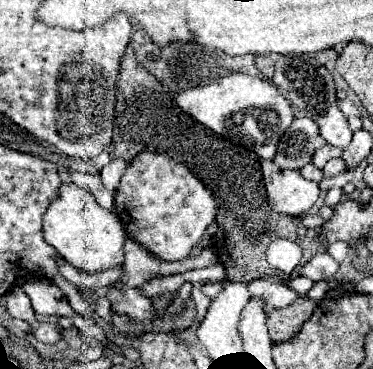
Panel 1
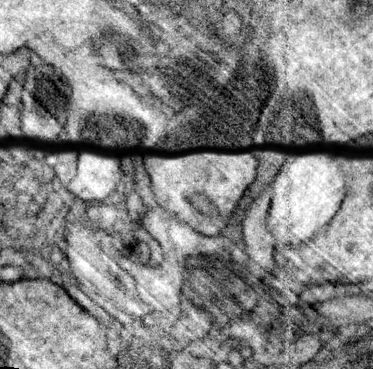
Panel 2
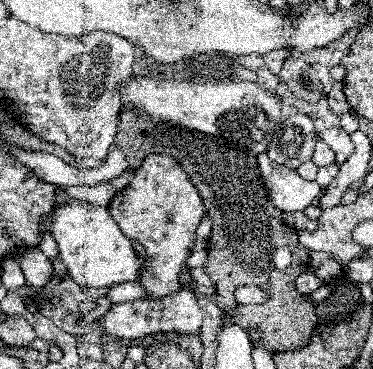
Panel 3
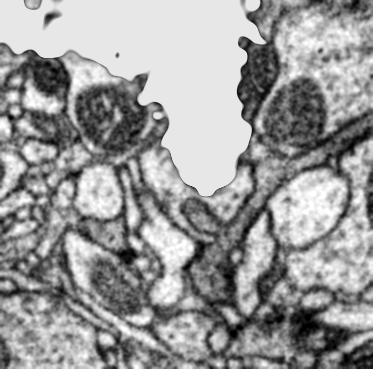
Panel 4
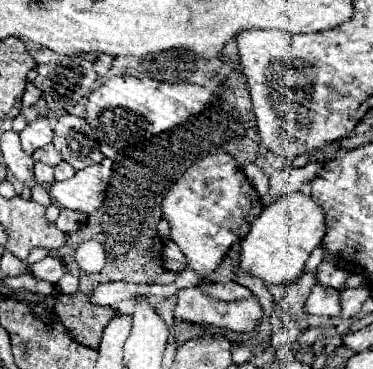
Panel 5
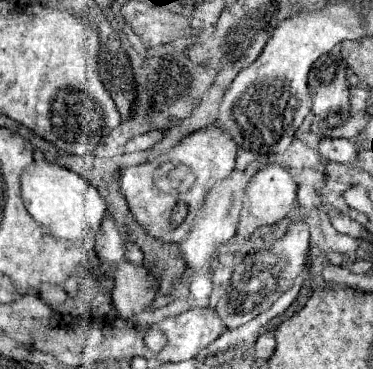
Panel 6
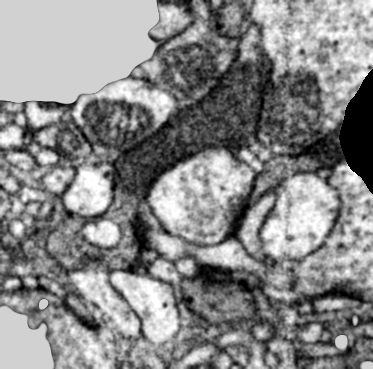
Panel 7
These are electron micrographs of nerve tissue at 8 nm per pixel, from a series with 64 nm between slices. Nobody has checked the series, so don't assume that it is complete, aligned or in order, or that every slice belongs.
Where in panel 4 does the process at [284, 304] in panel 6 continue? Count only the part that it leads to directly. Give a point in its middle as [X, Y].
[144, 363]

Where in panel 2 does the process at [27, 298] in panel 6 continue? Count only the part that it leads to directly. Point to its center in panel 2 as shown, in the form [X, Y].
[341, 310]

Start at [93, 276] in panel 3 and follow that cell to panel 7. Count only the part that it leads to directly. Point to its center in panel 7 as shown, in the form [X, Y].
[306, 210]

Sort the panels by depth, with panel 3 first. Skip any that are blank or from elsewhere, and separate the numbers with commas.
3, 5, 1, 7, 2, 4, 6

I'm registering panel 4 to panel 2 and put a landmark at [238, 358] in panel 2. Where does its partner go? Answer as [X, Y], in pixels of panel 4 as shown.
[237, 365]

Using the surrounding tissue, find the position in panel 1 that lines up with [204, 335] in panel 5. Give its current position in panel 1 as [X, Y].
[168, 335]

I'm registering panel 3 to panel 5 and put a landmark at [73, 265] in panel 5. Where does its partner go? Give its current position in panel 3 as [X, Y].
[299, 265]

